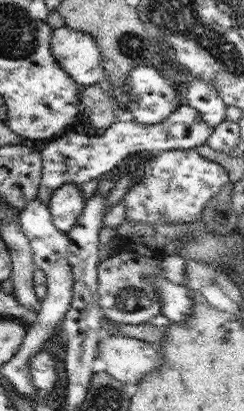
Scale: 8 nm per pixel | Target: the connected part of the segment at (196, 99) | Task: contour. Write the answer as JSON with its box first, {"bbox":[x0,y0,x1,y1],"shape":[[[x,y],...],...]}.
{"bbox":[186,78,227,128],"shape":[[[195,78],[186,90],[188,105],[195,108],[213,128],[226,119],[227,106],[217,88],[207,80]]]}

